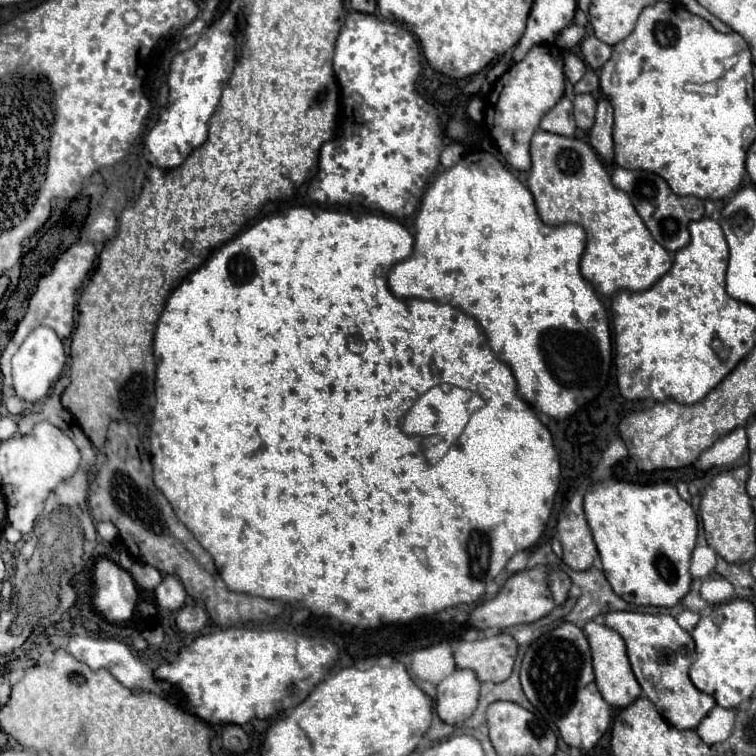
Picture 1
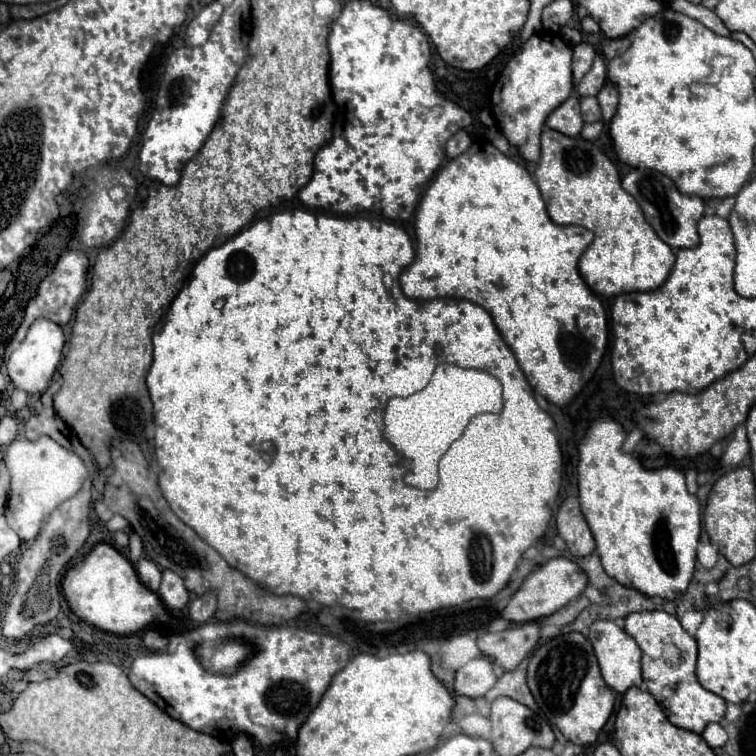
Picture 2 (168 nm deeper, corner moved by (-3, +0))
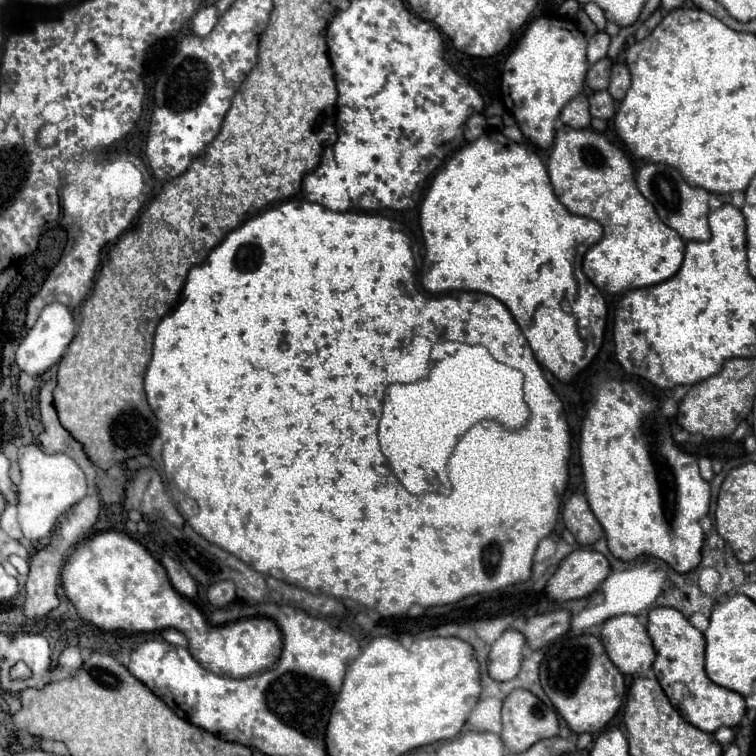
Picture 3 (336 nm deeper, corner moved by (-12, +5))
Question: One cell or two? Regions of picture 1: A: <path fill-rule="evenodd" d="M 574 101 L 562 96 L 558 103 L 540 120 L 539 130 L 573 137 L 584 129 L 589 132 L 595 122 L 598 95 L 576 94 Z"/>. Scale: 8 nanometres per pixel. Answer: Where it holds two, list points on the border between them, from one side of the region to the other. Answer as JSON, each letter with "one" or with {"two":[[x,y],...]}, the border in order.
{"A":{"two":[[573,102],[572,113],[578,131]]}}

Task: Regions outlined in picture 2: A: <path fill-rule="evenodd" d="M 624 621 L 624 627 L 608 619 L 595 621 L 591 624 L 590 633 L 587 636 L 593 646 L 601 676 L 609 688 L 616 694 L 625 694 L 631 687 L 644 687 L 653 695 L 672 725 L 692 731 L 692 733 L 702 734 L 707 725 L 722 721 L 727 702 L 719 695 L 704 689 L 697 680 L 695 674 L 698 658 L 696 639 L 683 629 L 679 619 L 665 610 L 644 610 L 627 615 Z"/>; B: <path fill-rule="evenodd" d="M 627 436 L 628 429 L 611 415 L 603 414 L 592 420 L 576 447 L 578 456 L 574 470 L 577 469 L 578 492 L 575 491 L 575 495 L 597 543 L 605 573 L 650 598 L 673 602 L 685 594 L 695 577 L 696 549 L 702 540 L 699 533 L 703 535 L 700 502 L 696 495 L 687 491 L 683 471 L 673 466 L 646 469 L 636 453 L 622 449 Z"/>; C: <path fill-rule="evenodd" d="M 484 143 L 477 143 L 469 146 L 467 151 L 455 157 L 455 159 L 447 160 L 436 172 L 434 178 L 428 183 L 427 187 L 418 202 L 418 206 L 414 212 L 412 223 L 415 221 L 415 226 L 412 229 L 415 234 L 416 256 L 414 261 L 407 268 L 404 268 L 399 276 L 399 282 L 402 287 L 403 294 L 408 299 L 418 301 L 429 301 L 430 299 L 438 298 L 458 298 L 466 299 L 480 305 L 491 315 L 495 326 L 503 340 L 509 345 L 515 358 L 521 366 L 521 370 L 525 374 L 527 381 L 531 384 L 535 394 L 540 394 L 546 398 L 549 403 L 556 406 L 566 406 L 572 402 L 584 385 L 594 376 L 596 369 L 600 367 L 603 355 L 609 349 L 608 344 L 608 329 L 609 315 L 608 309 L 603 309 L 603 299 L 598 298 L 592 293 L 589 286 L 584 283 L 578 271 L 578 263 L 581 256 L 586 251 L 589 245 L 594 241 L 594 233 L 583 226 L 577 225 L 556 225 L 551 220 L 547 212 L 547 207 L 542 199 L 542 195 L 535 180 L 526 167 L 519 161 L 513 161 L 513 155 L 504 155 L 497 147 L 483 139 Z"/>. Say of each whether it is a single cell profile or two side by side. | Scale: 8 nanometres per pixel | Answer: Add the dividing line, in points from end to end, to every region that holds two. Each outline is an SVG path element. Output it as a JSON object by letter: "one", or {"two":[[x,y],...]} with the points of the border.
{"A":{"two":[[624,627],[624,630],[640,648],[641,681],[643,686]]},"B":"one","C":"one"}

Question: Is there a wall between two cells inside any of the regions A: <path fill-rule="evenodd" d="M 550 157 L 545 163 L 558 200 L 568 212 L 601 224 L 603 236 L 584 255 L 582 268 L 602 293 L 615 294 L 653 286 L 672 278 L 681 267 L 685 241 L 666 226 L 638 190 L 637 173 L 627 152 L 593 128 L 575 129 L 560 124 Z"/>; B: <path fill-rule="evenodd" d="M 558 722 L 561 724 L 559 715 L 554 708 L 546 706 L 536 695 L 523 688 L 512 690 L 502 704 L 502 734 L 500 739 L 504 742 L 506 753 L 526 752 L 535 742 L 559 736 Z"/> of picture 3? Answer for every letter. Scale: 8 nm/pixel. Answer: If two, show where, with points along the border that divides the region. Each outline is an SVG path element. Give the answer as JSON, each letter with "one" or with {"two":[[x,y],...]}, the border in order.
{"A":"one","B":"one"}

